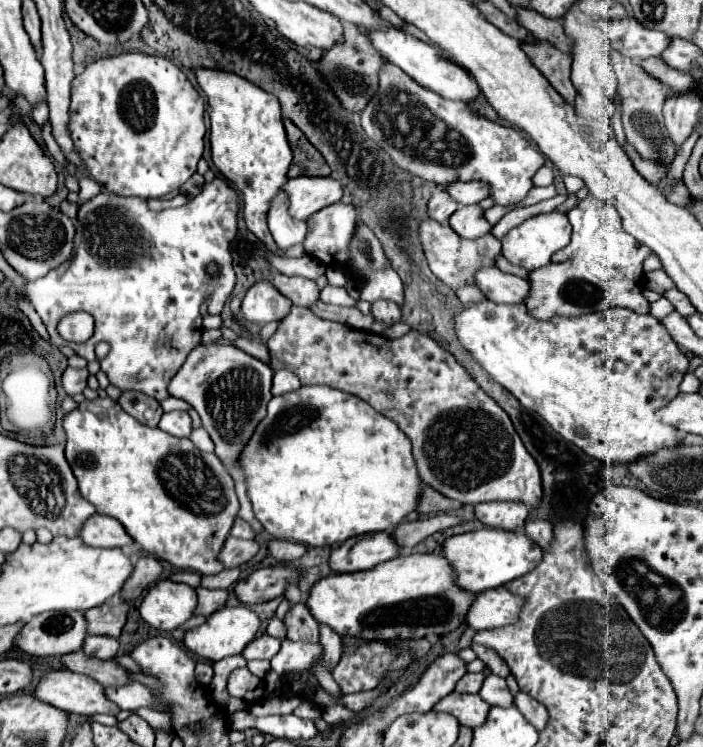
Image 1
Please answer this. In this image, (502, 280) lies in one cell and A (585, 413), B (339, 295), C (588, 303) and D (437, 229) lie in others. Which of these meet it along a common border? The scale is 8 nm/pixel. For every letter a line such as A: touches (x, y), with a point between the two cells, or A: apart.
A: touches (503, 303)
B: apart
C: touches (529, 289)
D: touches (481, 269)

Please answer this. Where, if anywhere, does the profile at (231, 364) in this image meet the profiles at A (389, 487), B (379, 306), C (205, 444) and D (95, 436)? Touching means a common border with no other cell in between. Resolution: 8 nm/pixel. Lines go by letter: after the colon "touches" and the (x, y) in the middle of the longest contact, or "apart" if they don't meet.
A: touches (244, 472)
B: apart
C: touches (210, 438)
D: touches (232, 479)

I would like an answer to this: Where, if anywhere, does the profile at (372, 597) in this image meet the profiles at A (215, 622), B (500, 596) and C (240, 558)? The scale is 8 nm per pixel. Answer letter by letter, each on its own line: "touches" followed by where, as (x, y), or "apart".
A: apart
B: touches (468, 608)
C: apart

